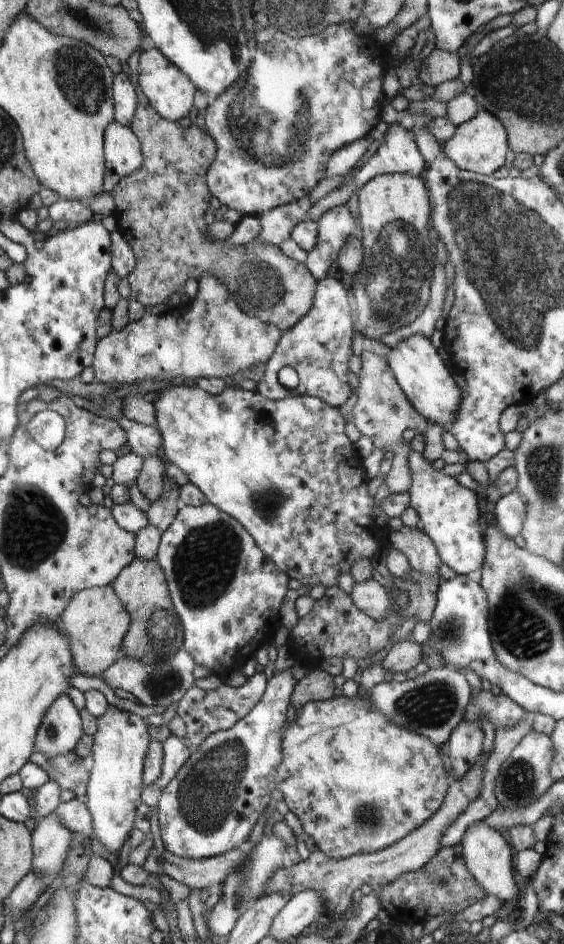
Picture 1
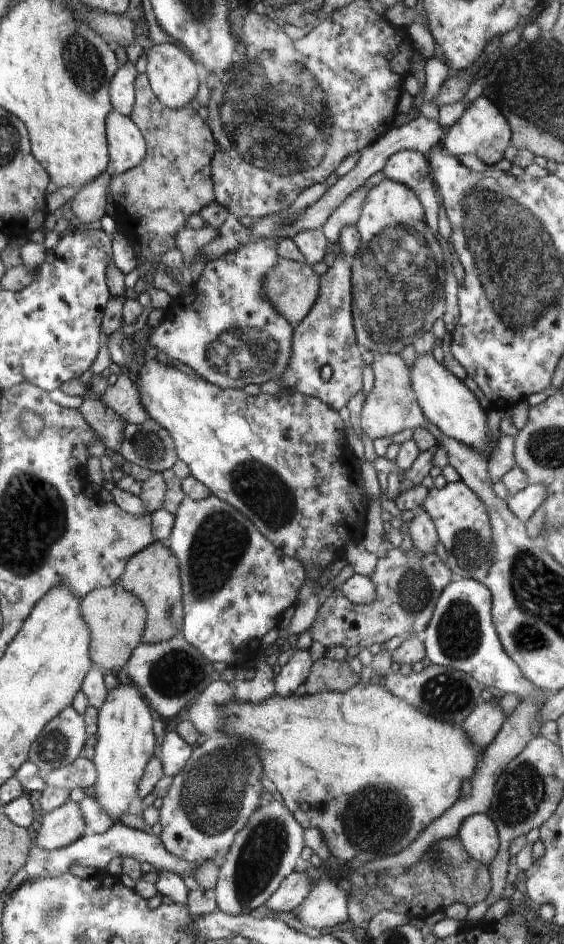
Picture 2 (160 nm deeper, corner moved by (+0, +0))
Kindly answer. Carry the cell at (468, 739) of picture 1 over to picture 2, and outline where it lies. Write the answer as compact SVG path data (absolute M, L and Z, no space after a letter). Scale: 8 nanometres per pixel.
M494 700L478 704L474 711L462 720L462 730L468 734L476 750L485 750L486 746L490 745L507 718L498 700Z

